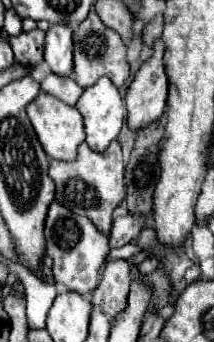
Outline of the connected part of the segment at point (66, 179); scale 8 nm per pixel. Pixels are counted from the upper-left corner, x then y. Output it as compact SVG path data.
M116 140L104 152L92 152L86 144L80 144L78 156L72 162L50 160L50 178L56 182L56 202L74 214L88 216L102 232L110 232L112 212L126 196L122 148Z

